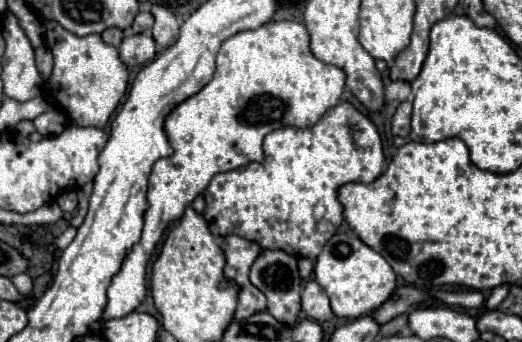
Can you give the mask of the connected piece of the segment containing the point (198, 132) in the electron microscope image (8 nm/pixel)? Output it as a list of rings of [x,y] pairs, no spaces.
[[[294,20],[268,22],[256,30],[238,32],[236,36],[228,38],[218,52],[214,78],[198,94],[178,104],[166,118],[164,128],[174,148],[174,154],[154,164],[154,170],[150,174],[150,188],[148,188],[150,208],[144,214],[142,238],[126,256],[122,270],[112,278],[112,284],[108,288],[108,304],[102,314],[102,320],[126,316],[138,308],[138,304],[146,296],[146,264],[150,260],[150,254],[154,252],[156,242],[162,238],[164,228],[184,214],[184,208],[190,206],[194,198],[206,190],[206,186],[216,174],[236,170],[250,162],[264,160],[262,142],[266,134],[286,126],[308,128],[316,124],[316,120],[320,120],[320,116],[328,108],[340,102],[344,86],[346,86],[346,74],[340,68],[332,64],[324,64],[318,58],[314,58],[314,54],[310,52],[310,34],[300,22],[294,22]]]

